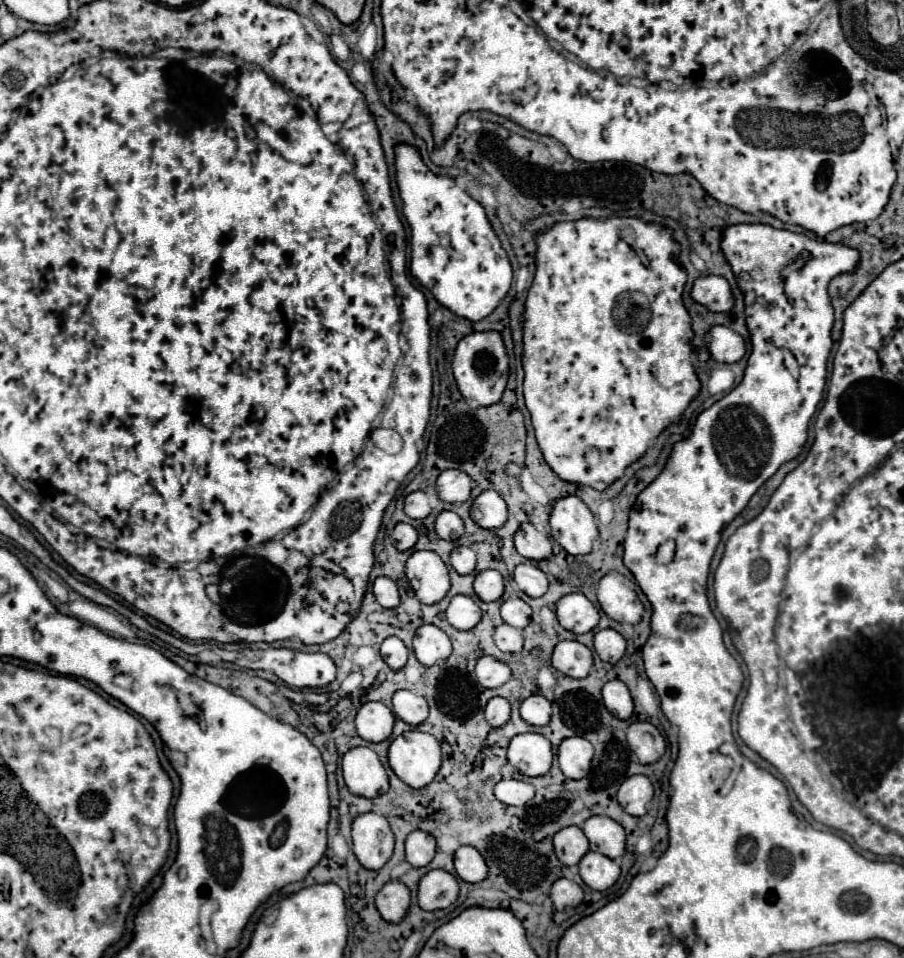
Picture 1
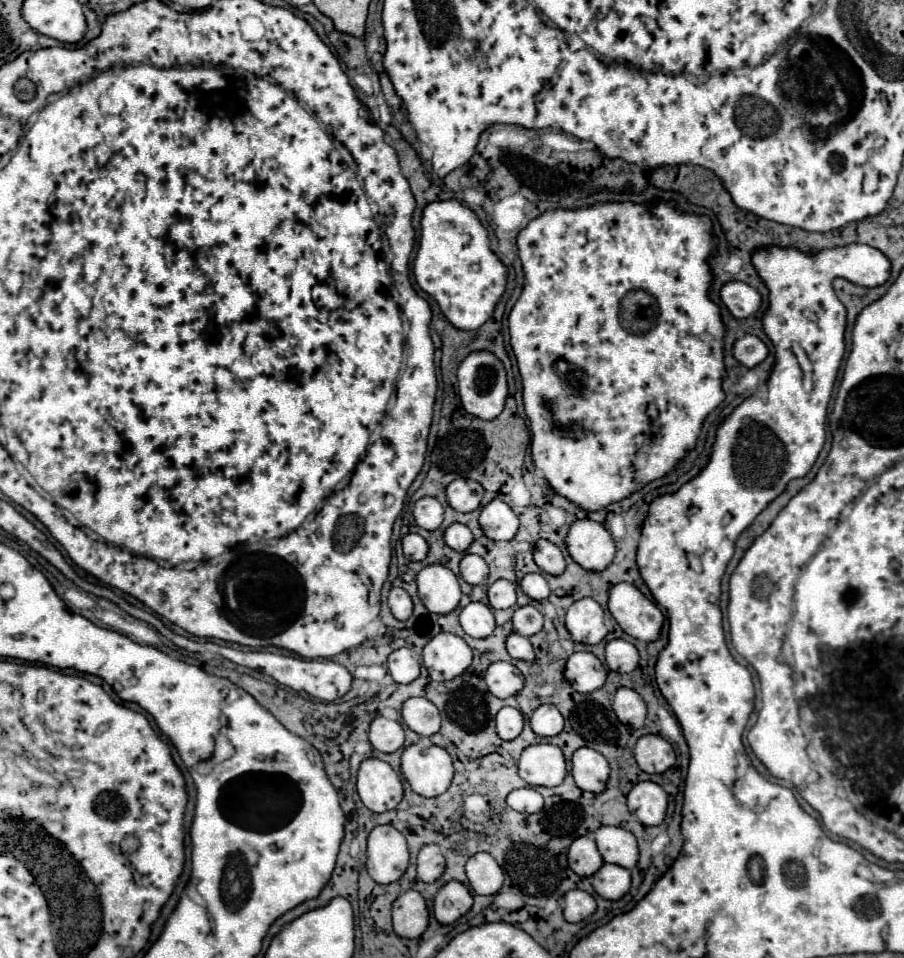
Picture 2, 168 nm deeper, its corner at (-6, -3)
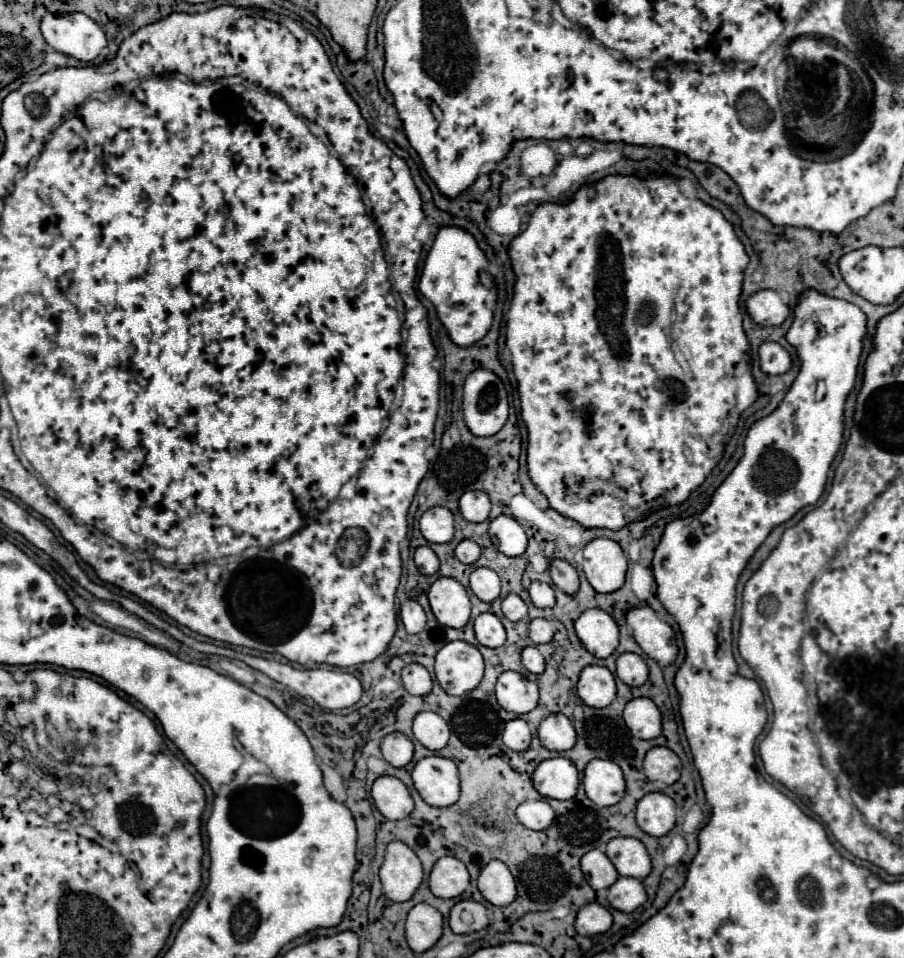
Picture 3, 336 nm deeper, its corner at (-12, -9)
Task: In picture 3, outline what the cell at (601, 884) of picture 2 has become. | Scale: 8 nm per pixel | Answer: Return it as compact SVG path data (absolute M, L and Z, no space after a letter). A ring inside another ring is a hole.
M619 877L609 889L607 889L607 901L613 909L631 913L639 905L643 905L647 899L643 883L635 877Z

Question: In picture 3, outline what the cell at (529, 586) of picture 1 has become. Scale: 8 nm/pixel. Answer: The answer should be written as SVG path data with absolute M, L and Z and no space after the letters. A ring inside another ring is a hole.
M533 581L529 587L529 595L535 607L553 607L555 605L555 593L551 589L551 585L541 583L541 581Z

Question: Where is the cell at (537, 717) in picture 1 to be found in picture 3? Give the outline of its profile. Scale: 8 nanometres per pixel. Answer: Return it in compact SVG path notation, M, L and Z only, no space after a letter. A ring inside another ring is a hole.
M555 713L541 721L539 739L541 739L541 745L547 747L549 751L567 751L575 745L577 735L571 721L565 715Z

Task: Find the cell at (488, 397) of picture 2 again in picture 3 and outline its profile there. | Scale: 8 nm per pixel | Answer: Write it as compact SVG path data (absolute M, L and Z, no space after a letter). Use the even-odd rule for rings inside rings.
M475 369L465 379L463 419L471 433L489 437L501 431L509 415L507 391L501 379L487 369Z

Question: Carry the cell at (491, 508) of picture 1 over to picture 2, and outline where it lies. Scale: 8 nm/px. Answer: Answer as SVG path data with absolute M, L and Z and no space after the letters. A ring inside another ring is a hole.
M493 499L481 509L479 525L489 539L511 541L519 529L519 519L505 501Z

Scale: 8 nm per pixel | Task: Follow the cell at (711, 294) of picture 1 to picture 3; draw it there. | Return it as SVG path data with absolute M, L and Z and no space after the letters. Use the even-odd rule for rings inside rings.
M771 289L753 293L747 299L745 307L747 307L749 317L757 325L773 325L775 327L775 325L781 325L785 321L785 317L789 315L789 307L783 305L779 295Z

